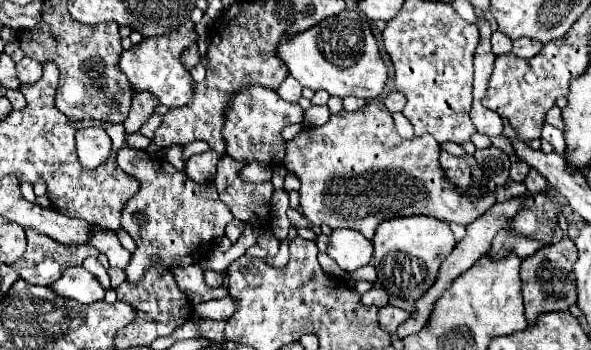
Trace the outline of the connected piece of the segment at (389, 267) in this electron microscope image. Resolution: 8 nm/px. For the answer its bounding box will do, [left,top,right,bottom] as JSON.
[372,216,456,300]

